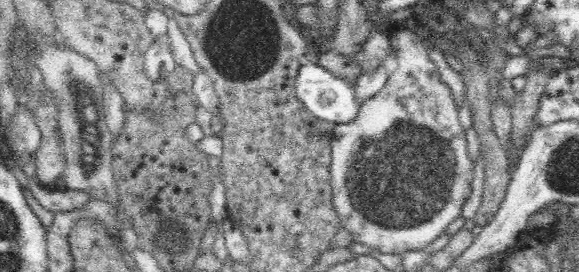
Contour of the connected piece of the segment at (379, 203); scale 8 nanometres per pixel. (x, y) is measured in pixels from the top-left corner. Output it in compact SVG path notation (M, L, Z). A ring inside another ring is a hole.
M403 28L393 33L389 33L390 42L398 61L396 70L388 75L385 85L371 99L366 99L363 105L360 105L357 118L347 124L335 124L333 137L331 139L331 190L333 196L334 210L339 214L340 227L350 232L354 240L361 241L363 244L373 247L375 253L395 254L402 256L403 253L418 250L424 250L435 239L438 239L441 233L445 232L447 226L453 223L465 205L465 201L472 191L472 181L474 177L474 162L469 158L467 150L466 130L463 129L458 119L458 108L451 96L451 90L445 82L439 78L437 65L429 58L429 53L425 43L415 34L415 28Z

